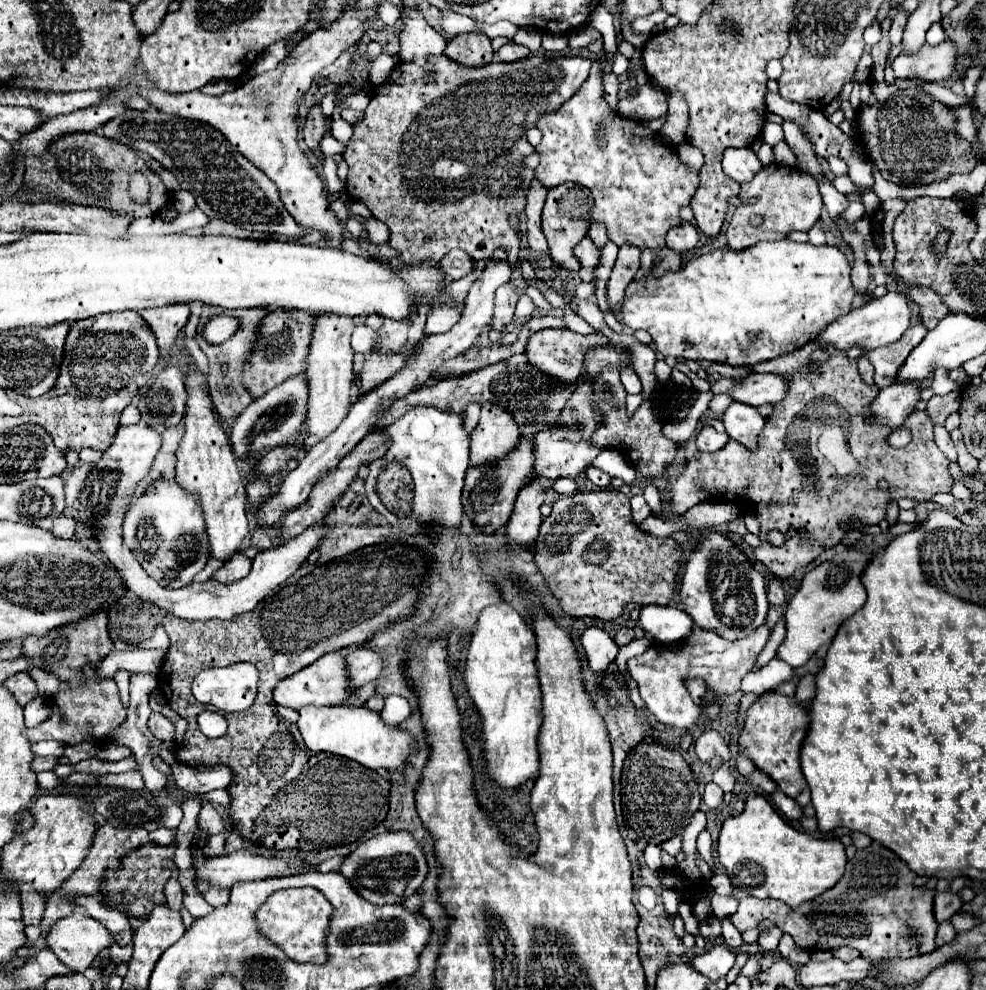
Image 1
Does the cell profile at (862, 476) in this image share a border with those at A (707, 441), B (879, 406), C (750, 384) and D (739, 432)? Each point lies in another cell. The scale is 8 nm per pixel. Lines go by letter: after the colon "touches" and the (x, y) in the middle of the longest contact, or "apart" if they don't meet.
A: touches (716, 450)
B: touches (883, 424)
C: touches (776, 374)
D: touches (757, 439)

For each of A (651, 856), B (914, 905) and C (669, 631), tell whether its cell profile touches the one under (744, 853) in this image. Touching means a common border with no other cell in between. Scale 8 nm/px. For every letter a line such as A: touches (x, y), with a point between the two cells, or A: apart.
A: apart
B: touches (802, 902)
C: apart

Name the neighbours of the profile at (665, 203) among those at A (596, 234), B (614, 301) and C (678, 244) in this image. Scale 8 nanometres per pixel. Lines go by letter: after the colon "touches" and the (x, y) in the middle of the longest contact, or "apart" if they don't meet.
A: touches (604, 229)
B: touches (631, 246)
C: touches (667, 233)

